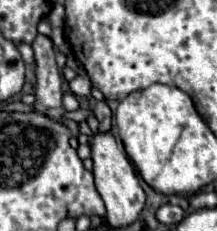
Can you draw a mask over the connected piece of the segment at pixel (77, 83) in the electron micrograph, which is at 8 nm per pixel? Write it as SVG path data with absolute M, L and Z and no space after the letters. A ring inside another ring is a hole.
M86 73L77 76L69 82L69 91L76 97L87 97L90 95L92 83Z

